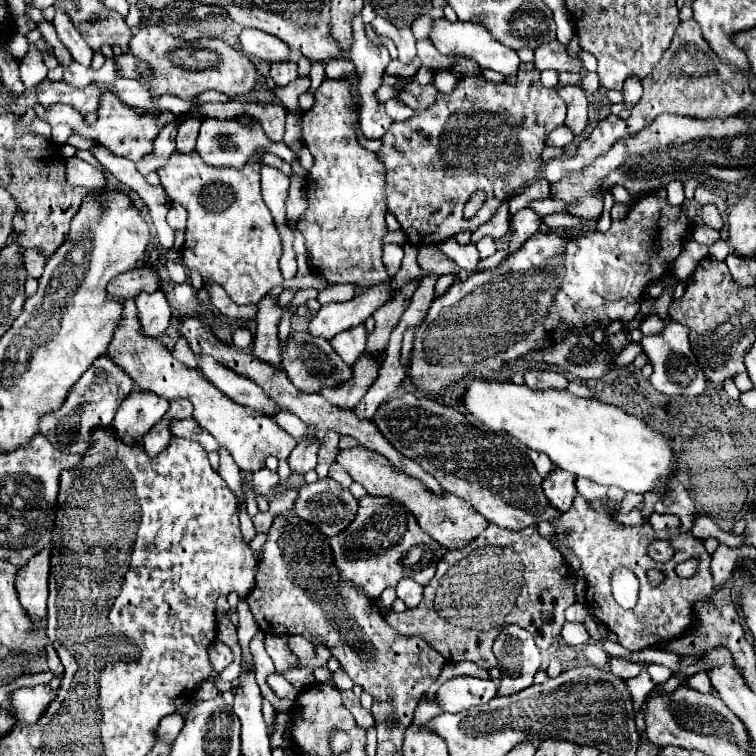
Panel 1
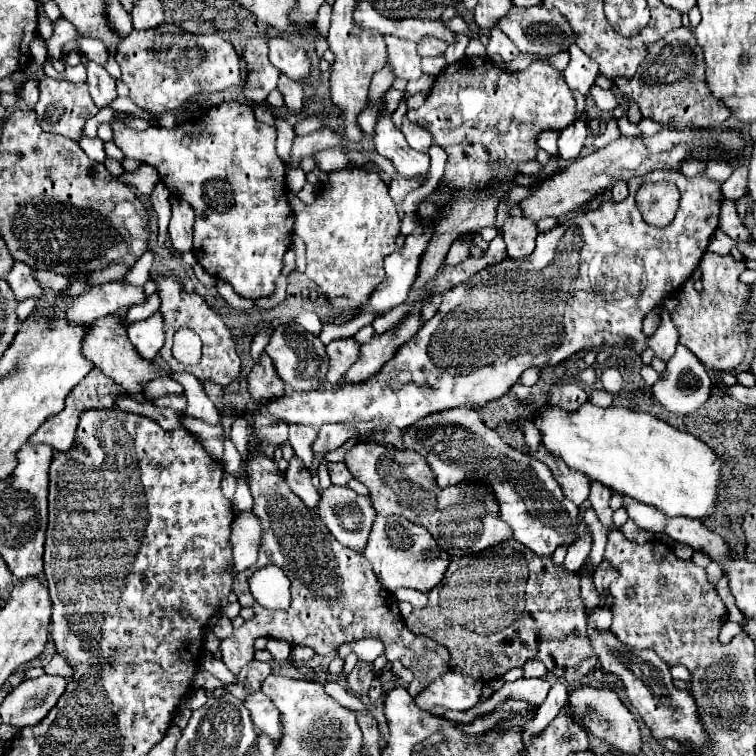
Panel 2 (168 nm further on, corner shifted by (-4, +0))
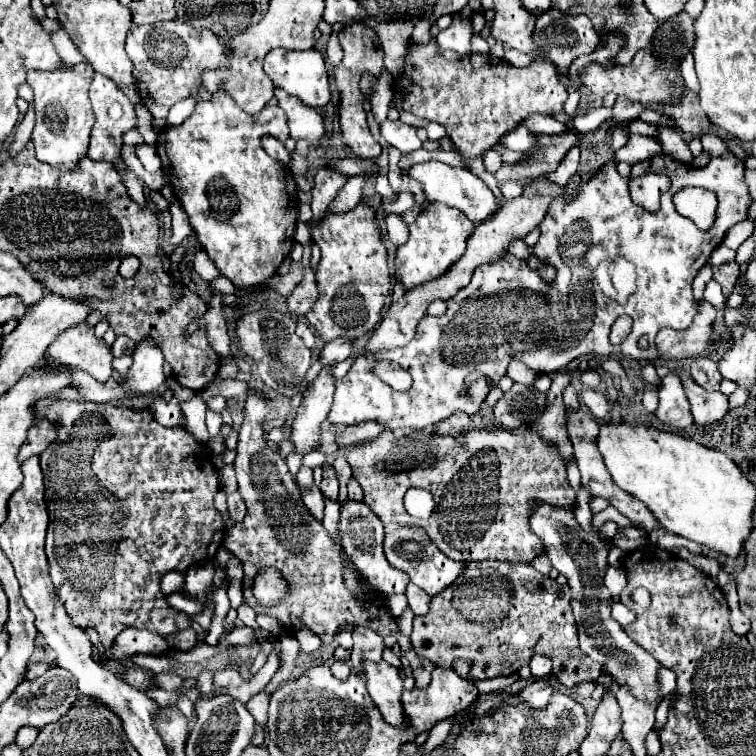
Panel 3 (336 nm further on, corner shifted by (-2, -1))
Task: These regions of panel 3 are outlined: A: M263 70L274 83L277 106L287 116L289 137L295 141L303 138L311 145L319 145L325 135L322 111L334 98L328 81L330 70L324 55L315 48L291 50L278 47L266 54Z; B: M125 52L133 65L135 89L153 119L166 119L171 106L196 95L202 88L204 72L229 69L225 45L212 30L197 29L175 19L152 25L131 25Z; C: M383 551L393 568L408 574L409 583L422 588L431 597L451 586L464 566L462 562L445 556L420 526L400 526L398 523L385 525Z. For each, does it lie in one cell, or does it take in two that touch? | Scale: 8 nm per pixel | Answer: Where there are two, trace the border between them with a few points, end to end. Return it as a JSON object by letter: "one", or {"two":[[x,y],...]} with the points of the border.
{"A":{"two":[[275,87],[277,86],[297,97],[306,105],[322,110]]},"B":"one","C":"one"}

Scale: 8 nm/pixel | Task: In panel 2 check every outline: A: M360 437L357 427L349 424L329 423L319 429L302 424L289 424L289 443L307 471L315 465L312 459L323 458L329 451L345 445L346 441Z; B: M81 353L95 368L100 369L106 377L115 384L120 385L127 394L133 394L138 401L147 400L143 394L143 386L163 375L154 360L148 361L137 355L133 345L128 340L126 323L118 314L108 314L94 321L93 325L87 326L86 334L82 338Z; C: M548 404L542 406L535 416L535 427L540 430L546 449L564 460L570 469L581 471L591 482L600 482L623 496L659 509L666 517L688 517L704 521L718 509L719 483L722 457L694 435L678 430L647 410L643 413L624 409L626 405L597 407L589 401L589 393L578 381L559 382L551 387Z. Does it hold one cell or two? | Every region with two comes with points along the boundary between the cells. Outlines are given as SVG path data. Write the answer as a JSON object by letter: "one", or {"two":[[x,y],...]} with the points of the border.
{"A":{"two":[[318,429],[317,436],[312,444],[312,450],[316,458]]},"B":"one","C":{"two":[[588,401],[572,412],[565,411],[557,405],[548,404]]}}

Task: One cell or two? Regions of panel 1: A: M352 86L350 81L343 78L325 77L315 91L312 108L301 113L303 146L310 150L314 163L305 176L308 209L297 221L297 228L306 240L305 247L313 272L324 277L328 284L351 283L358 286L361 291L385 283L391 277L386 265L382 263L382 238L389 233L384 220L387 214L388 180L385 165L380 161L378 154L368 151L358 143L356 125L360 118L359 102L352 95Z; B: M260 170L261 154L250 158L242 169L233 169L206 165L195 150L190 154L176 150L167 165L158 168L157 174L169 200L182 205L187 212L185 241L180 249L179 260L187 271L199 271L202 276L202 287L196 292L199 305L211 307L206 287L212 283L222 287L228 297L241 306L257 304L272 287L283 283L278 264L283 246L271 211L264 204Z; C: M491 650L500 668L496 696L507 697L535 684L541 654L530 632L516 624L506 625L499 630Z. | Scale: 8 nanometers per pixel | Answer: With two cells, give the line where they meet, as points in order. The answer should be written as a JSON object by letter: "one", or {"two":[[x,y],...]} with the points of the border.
{"A":"one","B":"one","C":"one"}

